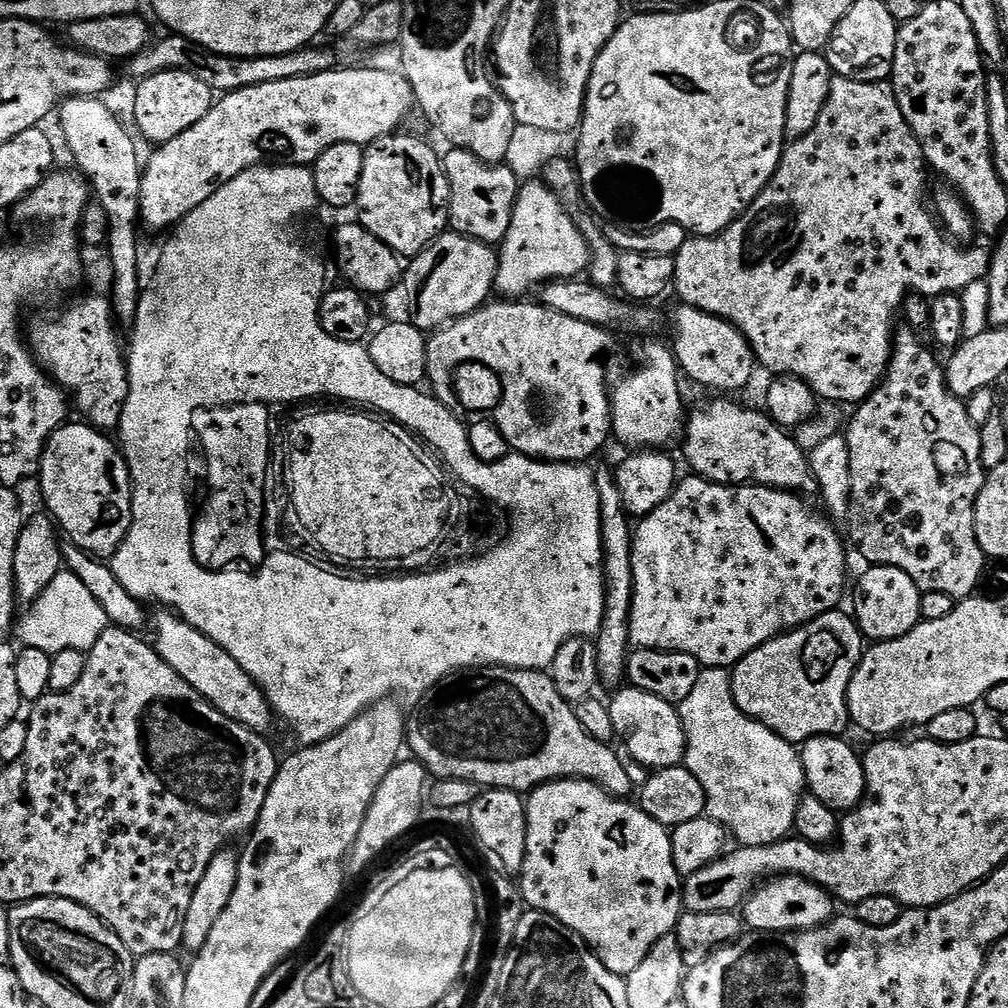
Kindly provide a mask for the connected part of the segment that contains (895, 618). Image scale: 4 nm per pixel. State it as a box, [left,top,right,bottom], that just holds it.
[854,564,922,642]

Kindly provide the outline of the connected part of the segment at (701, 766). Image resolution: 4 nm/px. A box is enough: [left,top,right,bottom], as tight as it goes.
[678,668,806,848]

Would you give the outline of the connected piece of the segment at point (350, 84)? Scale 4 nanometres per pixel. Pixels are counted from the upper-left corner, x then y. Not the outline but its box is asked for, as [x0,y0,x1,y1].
[139,66,414,228]

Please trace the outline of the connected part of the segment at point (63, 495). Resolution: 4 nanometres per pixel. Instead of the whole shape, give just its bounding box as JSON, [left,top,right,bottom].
[40,422,132,558]

